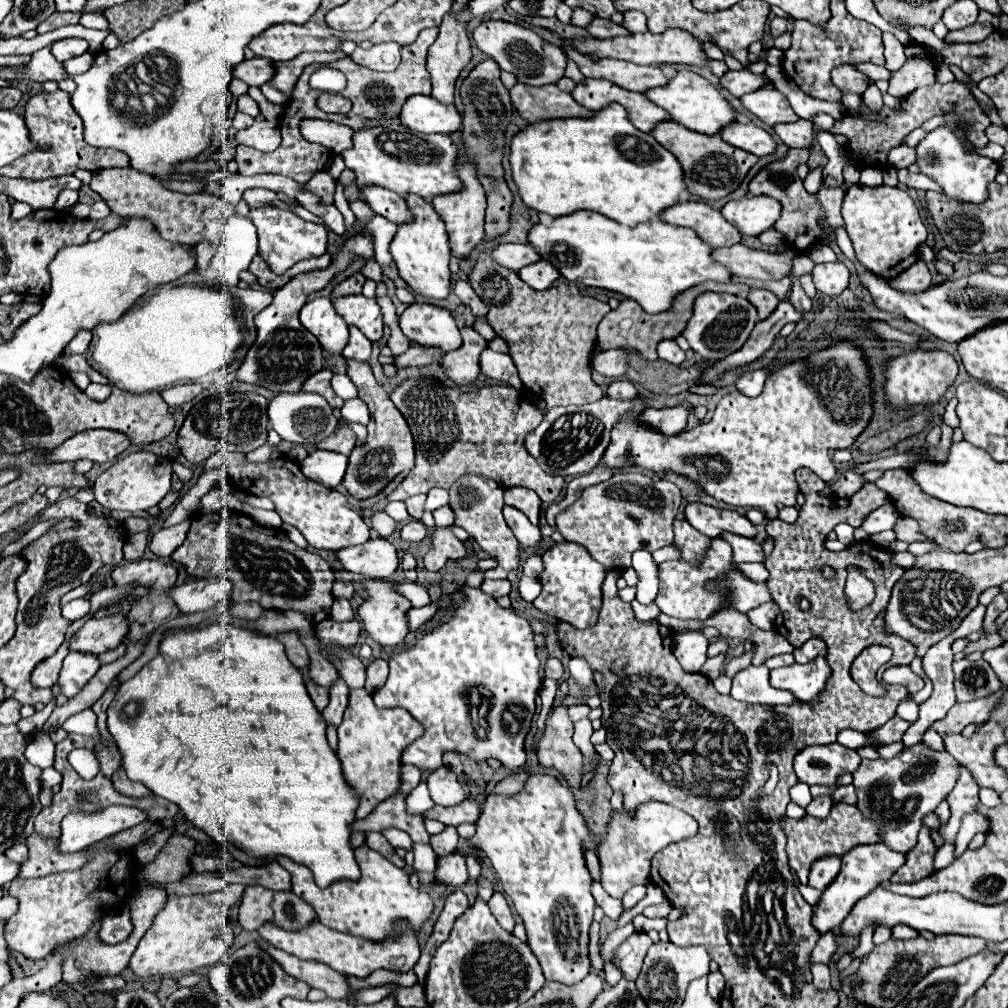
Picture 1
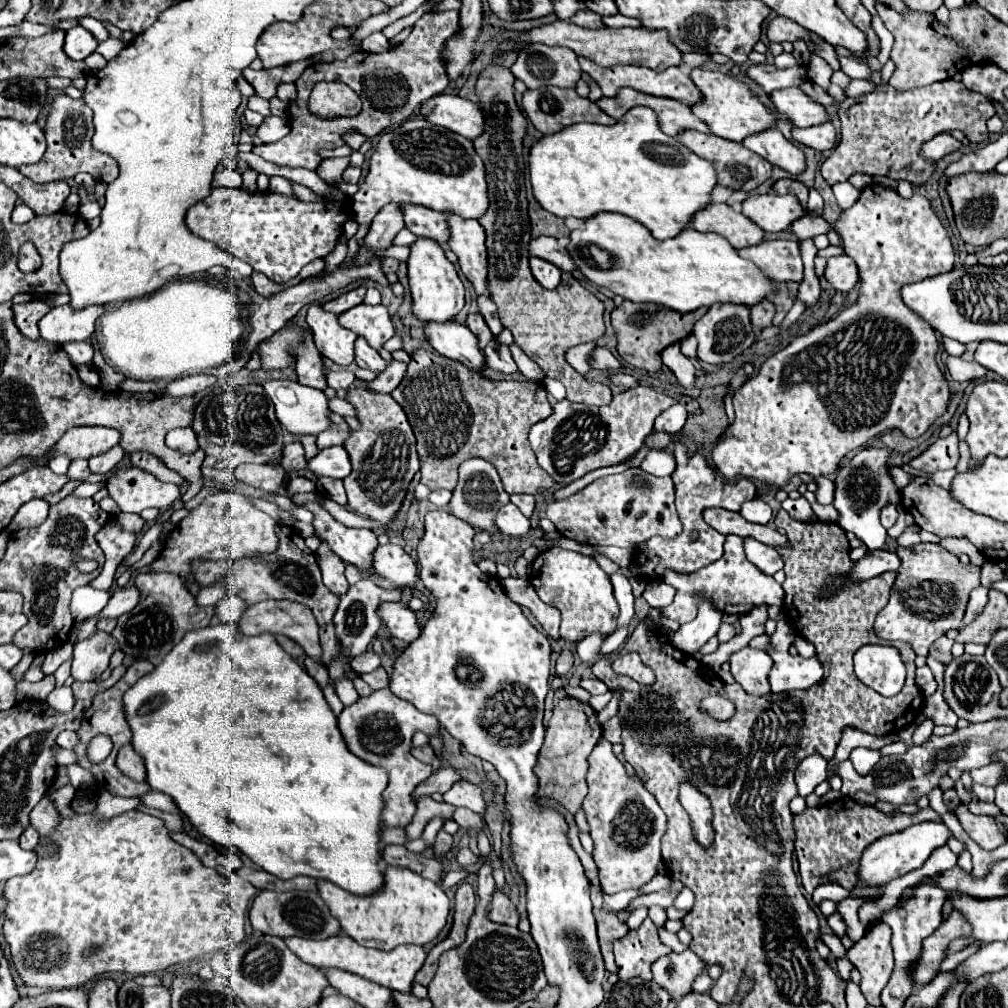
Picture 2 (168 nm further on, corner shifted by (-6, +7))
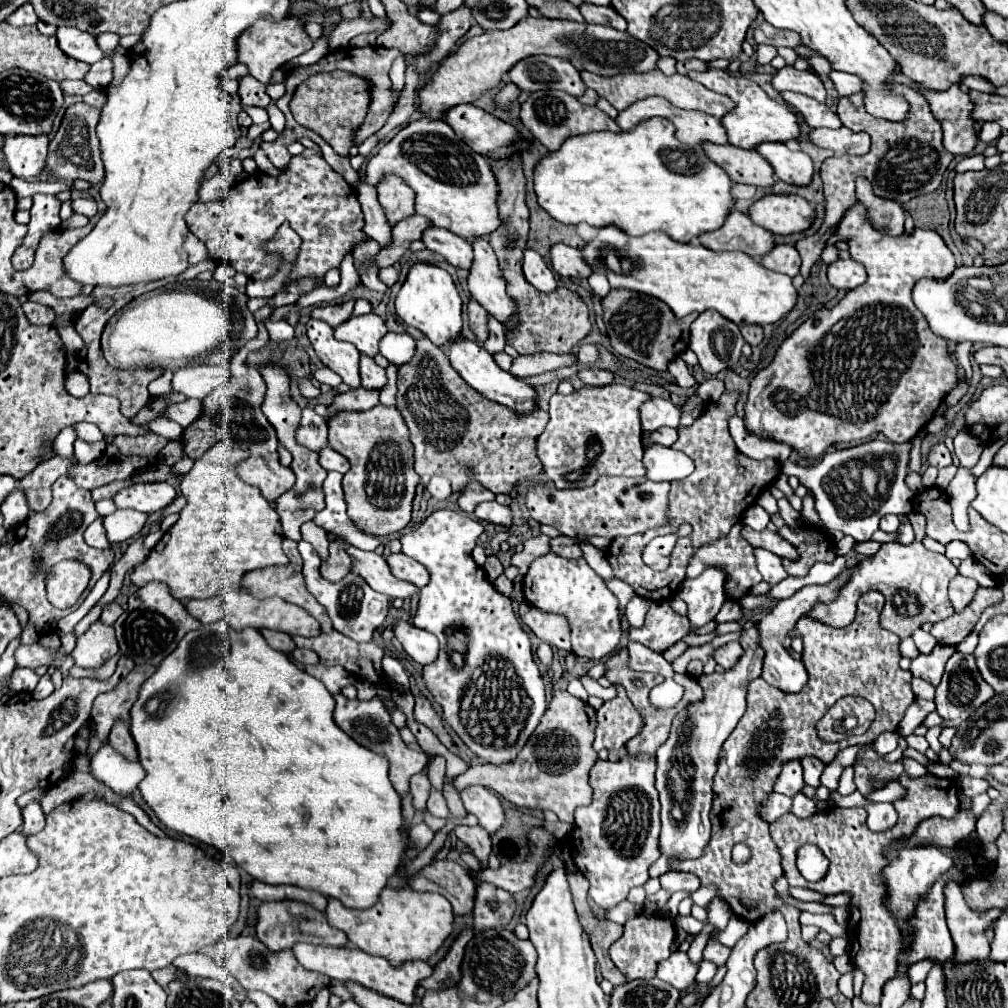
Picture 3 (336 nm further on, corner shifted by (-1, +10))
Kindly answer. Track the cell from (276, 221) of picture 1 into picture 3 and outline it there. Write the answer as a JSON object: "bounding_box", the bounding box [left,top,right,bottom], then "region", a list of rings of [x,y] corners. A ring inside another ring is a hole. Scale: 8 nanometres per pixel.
{"bounding_box":[186,148,366,282],"region":[[[310,148],[292,156],[288,168],[278,176],[270,176],[262,170],[254,172],[232,186],[226,202],[196,202],[186,214],[188,230],[206,244],[210,256],[246,274],[250,280],[266,280],[280,268],[282,258],[264,254],[260,246],[268,242],[284,222],[302,238],[298,260],[292,268],[292,282],[300,278],[324,280],[328,270],[340,268],[344,256],[366,240],[362,230],[364,214],[356,190],[350,188],[342,174],[326,164],[318,150]]]}

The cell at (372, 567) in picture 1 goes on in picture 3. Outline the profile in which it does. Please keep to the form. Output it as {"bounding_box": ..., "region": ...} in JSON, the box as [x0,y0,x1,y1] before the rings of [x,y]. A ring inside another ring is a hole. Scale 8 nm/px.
{"bounding_box":[386,554,430,588],"region":[[[390,554],[386,558],[386,562],[388,562],[388,566],[390,566],[390,570],[396,578],[406,580],[406,582],[418,586],[418,588],[426,586],[426,582],[430,580],[428,570],[418,560],[410,558],[406,554]]]}

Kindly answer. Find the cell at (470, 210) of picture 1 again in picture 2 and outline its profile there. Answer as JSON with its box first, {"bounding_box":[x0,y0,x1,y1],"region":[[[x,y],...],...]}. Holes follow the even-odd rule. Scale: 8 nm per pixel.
{"bounding_box":[445,213,487,295],"region":[[[445,213],[449,225],[447,247],[459,257],[463,275],[473,283],[477,295],[487,293],[487,251],[485,229],[477,219],[463,219],[455,213]]]}

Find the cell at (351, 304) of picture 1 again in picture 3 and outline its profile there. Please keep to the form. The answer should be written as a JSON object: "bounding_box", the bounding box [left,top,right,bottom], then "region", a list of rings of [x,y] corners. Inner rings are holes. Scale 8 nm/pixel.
{"bounding_box":[334,314,386,358],"region":[[[366,314],[366,316],[352,316],[344,324],[340,324],[334,330],[334,338],[342,342],[354,344],[362,354],[374,358],[378,354],[378,342],[386,334],[386,324],[380,316],[376,314]]]}

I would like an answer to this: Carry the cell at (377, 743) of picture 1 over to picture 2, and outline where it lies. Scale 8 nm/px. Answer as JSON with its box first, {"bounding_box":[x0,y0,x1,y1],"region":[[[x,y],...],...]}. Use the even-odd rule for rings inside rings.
{"bounding_box":[339,687,441,827],"region":[[[387,687],[373,691],[367,697],[359,697],[353,705],[345,707],[339,715],[339,729],[351,753],[369,765],[381,767],[389,773],[387,789],[383,791],[383,813],[381,821],[385,827],[407,827],[415,815],[415,803],[411,799],[413,789],[427,779],[433,769],[411,755],[411,737],[417,731],[439,736],[441,725],[433,715],[425,715],[415,705],[395,697]]]}

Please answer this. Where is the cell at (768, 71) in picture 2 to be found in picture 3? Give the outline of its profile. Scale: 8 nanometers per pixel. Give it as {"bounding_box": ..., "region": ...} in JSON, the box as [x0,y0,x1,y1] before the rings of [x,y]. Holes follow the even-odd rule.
{"bounding_box":[772,68,826,102],"region":[[[782,68],[774,74],[774,80],[772,80],[772,86],[778,90],[778,92],[784,92],[784,90],[792,90],[792,92],[800,92],[800,94],[806,94],[806,96],[812,96],[816,98],[818,102],[824,102],[826,100],[826,90],[824,90],[824,84],[822,80],[812,74],[812,72],[800,72],[796,68]]]}

